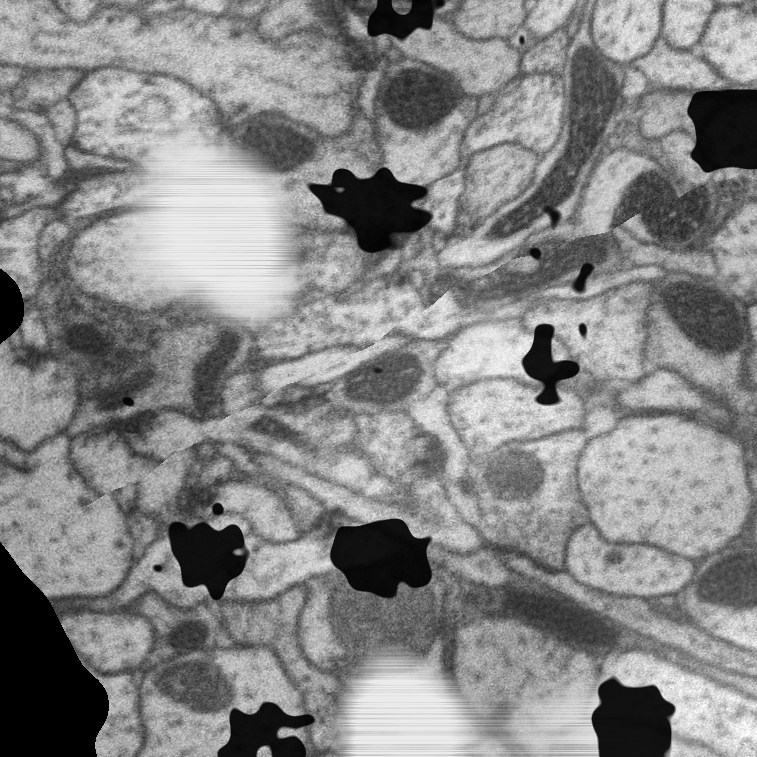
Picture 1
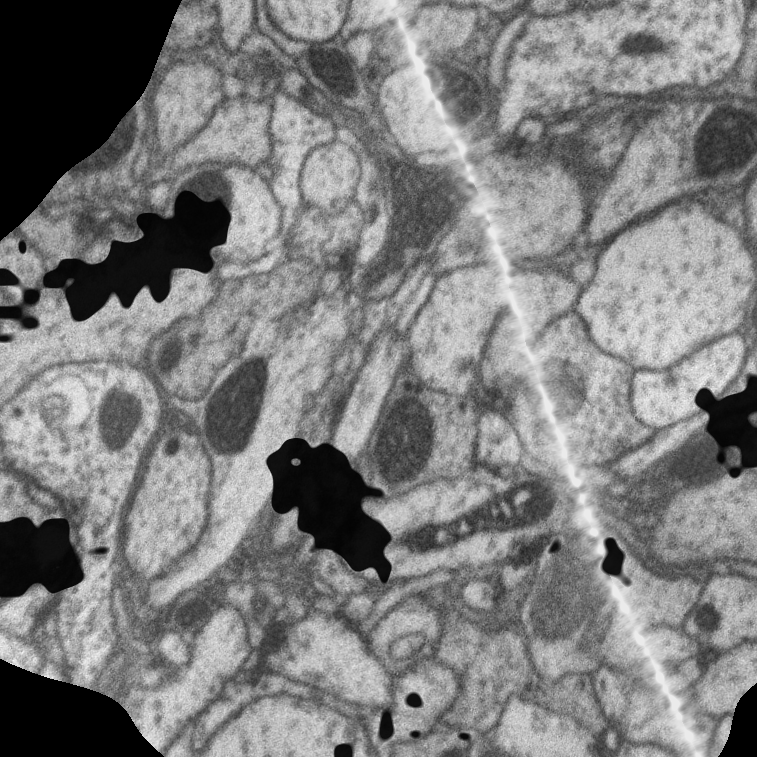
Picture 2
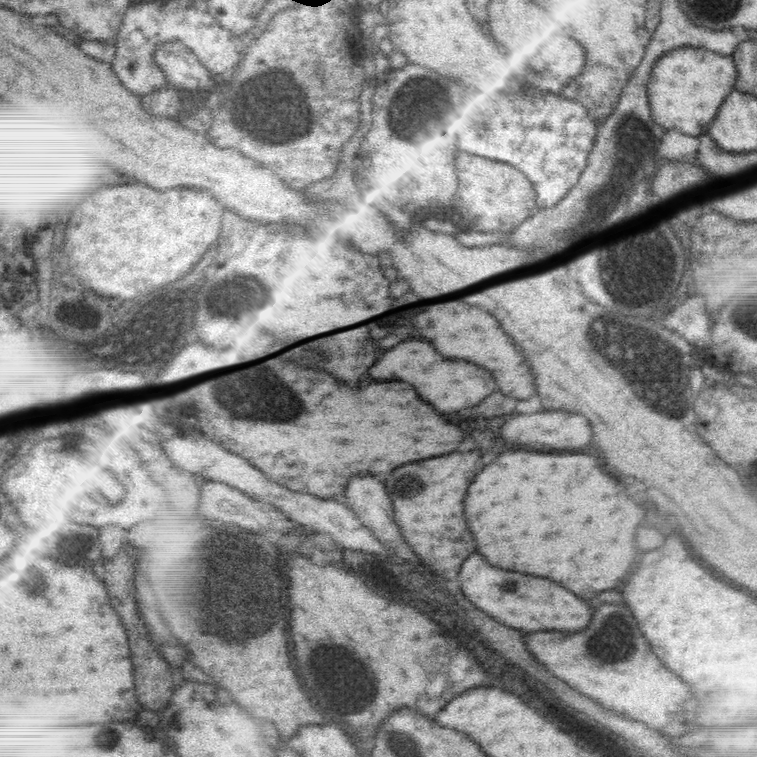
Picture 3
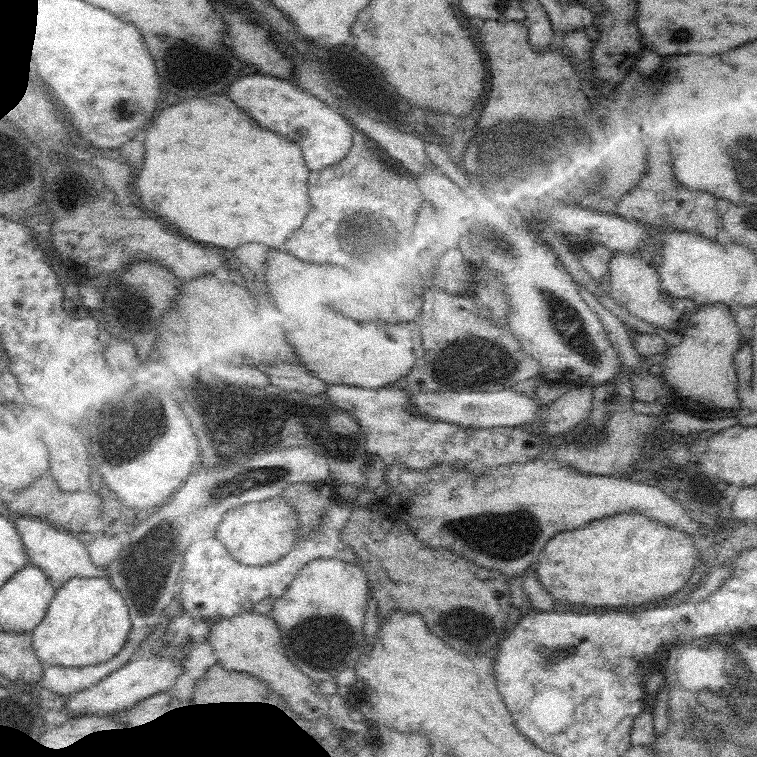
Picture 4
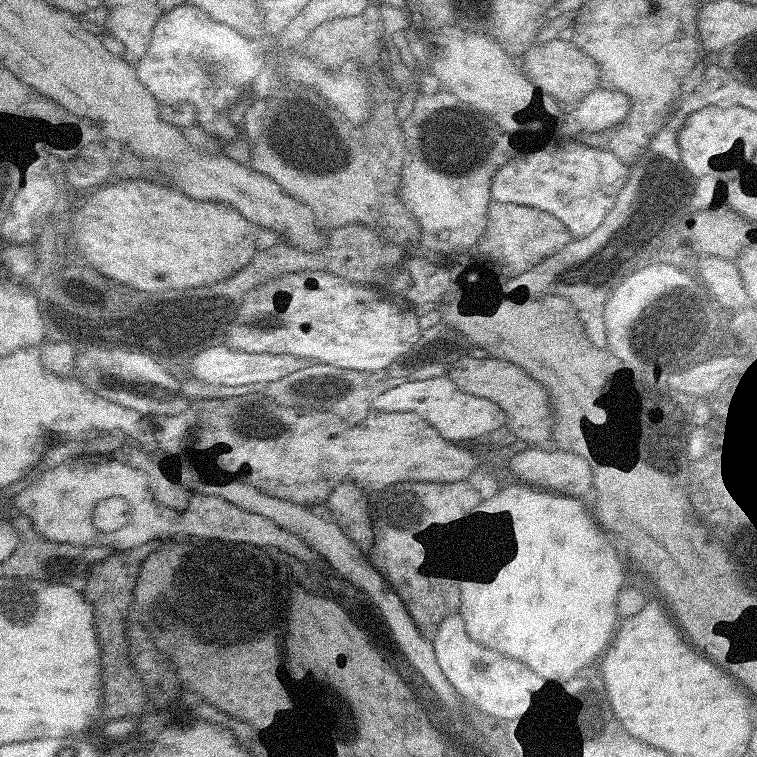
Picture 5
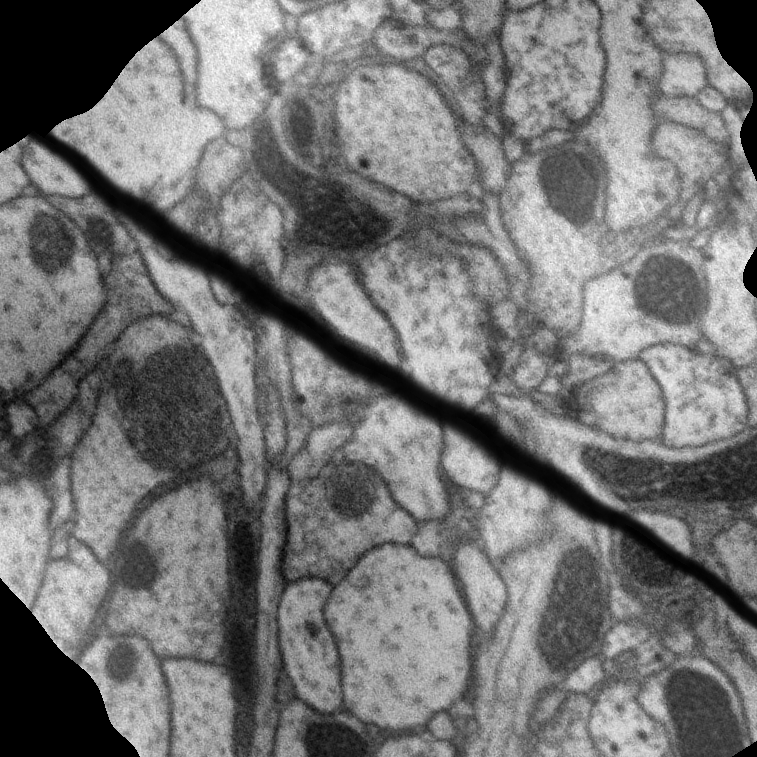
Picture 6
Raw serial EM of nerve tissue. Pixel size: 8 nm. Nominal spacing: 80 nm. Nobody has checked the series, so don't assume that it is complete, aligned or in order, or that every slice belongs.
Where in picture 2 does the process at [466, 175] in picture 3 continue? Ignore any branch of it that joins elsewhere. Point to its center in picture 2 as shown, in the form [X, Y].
[330, 178]

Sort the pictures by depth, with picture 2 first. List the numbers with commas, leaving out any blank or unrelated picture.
2, 4, 1, 6, 5, 3

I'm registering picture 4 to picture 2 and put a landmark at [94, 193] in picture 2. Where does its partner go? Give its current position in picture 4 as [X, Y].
[346, 745]

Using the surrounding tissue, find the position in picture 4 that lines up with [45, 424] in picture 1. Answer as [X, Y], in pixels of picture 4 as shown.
[756, 436]

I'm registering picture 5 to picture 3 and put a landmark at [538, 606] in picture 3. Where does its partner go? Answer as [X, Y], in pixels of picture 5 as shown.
[509, 691]

